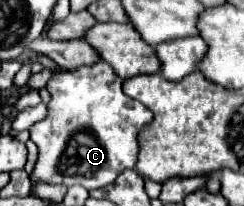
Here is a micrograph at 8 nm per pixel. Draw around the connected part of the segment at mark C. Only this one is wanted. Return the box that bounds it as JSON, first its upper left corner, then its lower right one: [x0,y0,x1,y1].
[29,60,153,190]

